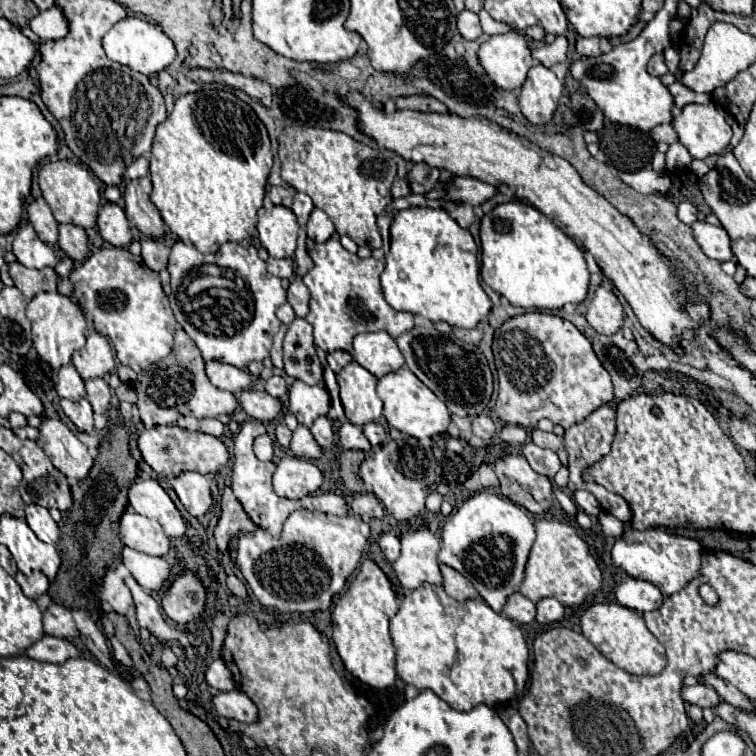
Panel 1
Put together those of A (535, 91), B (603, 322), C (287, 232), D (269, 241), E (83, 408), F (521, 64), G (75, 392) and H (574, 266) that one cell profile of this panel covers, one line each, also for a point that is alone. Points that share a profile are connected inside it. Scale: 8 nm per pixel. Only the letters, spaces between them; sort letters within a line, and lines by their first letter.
A
B
C D
E
F
G
H

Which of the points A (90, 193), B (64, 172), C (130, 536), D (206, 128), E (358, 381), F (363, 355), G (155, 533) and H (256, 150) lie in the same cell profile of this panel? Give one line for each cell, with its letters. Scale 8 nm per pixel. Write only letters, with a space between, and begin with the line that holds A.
A B
C G
D H
E
F

